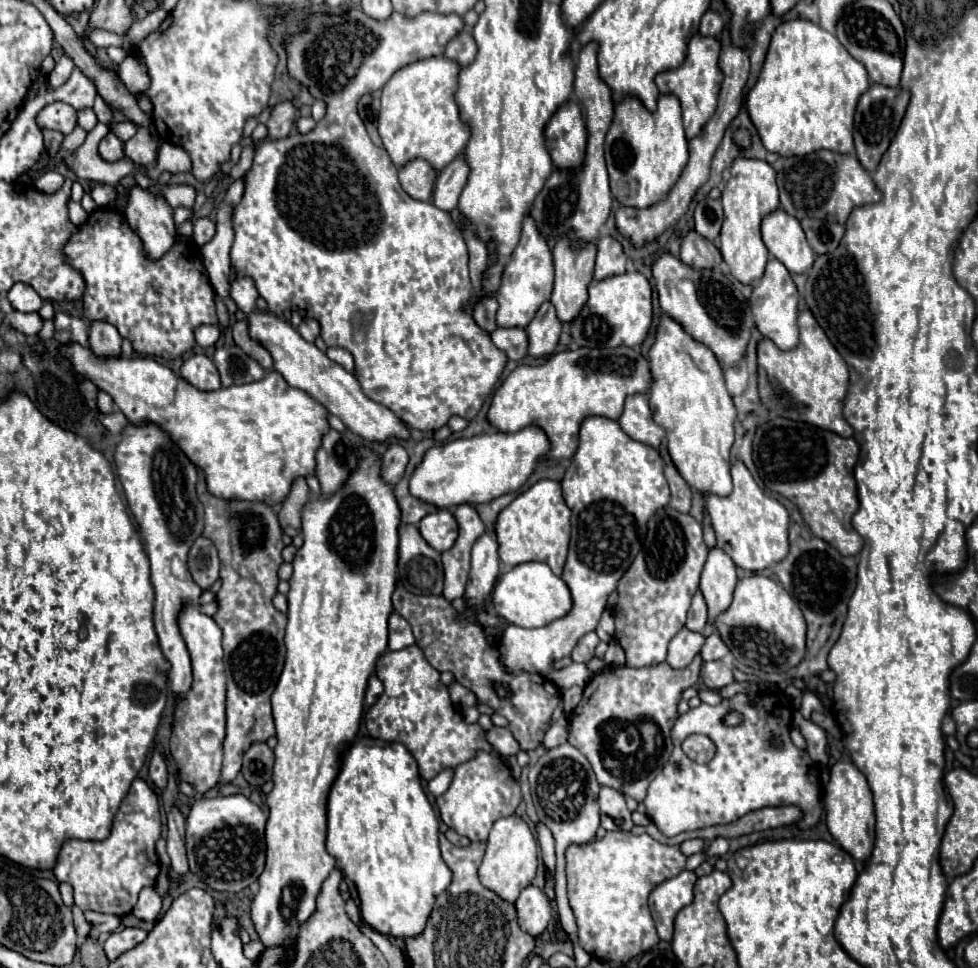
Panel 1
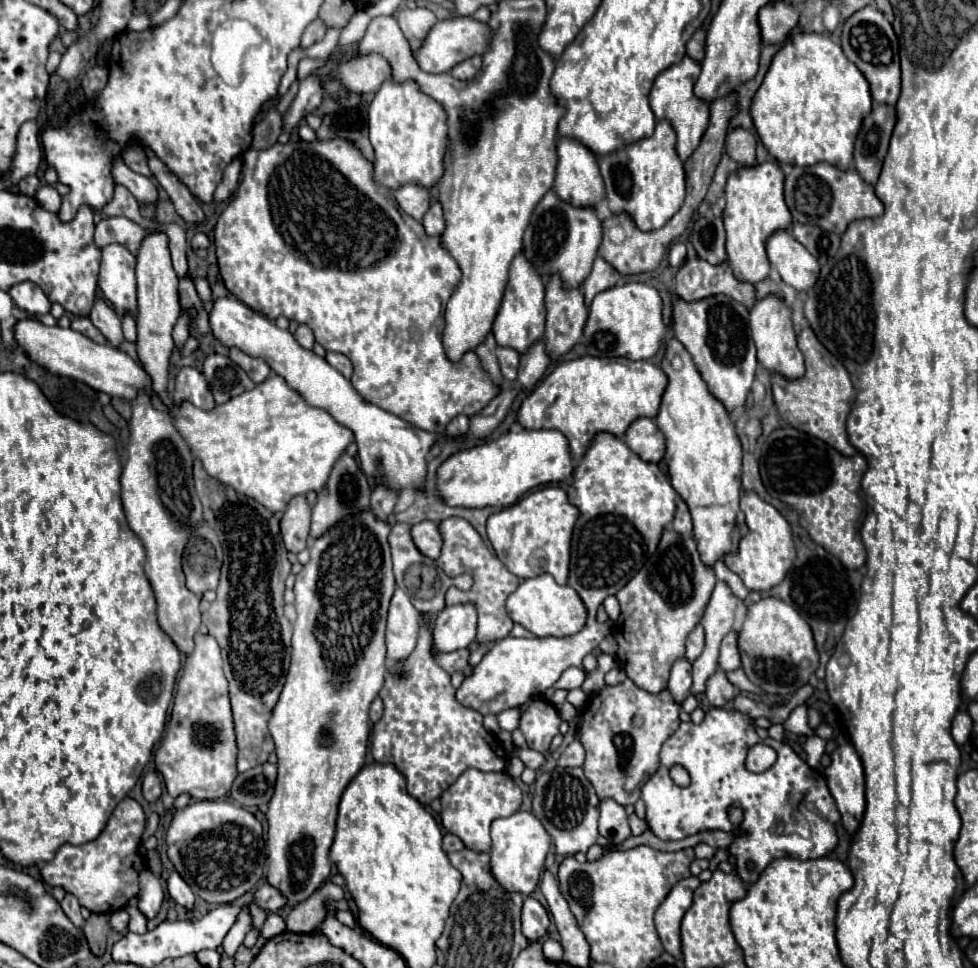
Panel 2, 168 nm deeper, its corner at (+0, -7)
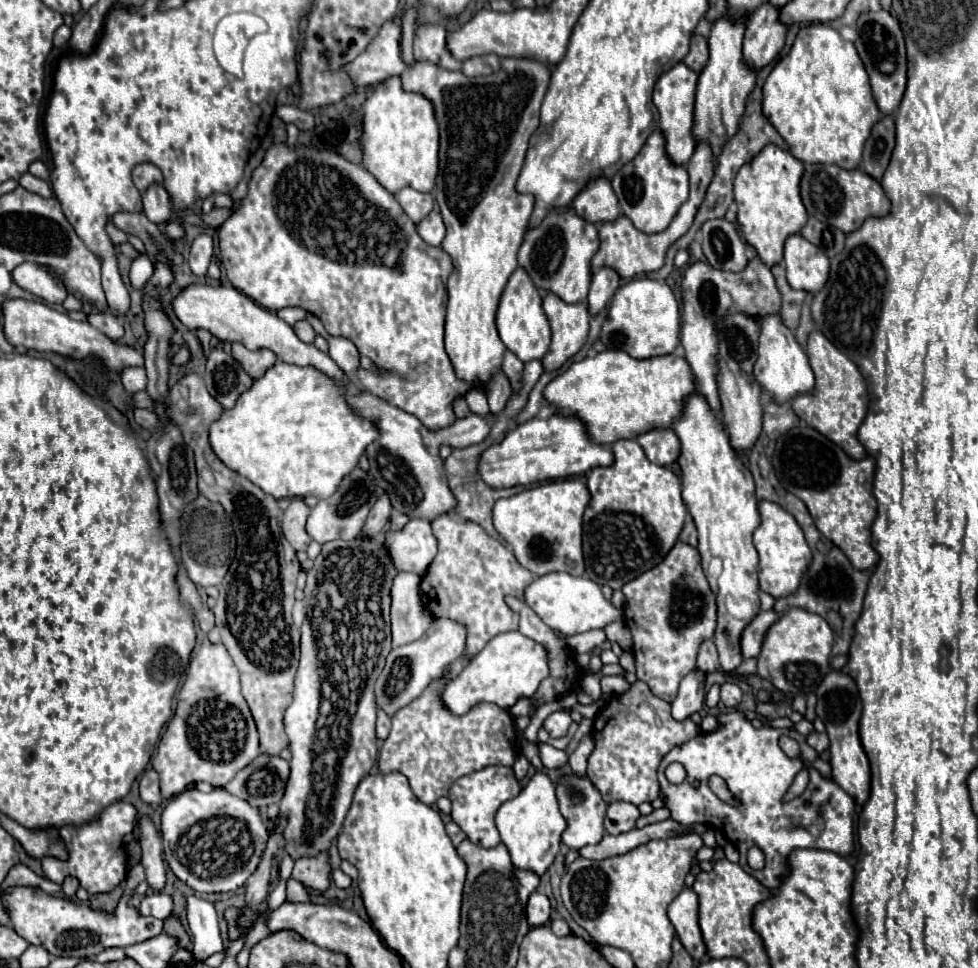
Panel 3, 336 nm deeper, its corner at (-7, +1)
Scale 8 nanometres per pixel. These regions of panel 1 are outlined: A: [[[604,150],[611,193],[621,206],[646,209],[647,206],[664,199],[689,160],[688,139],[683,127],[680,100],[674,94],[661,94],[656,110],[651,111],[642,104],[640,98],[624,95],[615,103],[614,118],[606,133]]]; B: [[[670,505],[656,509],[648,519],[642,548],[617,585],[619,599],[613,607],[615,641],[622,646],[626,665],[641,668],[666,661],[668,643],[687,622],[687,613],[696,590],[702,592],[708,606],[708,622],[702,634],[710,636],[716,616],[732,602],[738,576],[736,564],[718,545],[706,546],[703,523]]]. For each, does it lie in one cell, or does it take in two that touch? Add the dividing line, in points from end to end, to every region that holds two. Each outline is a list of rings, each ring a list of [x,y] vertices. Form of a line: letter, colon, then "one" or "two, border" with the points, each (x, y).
A: one
B: two, border (708, 549), (699, 575), (699, 588)

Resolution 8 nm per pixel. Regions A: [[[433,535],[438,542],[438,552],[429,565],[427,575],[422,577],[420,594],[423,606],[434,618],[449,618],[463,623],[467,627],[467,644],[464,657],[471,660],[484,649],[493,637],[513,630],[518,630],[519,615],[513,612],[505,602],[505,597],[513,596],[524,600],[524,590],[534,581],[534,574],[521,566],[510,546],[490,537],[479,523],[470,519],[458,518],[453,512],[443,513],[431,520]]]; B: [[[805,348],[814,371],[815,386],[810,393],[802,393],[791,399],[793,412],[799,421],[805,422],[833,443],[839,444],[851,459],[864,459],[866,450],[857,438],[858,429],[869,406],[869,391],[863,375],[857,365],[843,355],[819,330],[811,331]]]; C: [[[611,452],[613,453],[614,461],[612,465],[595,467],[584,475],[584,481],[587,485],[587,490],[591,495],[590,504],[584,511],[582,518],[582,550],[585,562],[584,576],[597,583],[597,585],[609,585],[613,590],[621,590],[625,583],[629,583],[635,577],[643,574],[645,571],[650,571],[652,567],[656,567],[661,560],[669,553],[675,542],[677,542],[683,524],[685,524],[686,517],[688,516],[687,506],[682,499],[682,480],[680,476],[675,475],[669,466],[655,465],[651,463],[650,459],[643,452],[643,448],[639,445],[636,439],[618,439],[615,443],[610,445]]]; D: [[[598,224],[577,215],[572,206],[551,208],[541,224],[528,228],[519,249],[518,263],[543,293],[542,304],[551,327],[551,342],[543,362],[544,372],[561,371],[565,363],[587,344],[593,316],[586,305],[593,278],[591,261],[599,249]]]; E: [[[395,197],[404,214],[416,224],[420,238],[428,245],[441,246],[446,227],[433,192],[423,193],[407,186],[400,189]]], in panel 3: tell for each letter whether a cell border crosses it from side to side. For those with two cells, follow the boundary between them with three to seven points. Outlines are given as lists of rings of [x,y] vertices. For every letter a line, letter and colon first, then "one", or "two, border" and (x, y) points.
A: one
B: one
C: one
D: two, border (545, 292), (554, 292), (567, 302), (585, 302)
E: two, border (436, 204), (427, 215), (416, 224)

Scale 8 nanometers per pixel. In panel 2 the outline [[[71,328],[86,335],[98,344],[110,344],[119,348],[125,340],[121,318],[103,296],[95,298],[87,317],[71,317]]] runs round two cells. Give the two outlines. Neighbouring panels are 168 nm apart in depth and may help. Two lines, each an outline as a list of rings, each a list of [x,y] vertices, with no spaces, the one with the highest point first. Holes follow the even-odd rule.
[[[103,296],[95,298],[89,319],[104,334],[110,345],[119,348],[125,340],[121,318]]]
[[[71,317],[71,328],[82,335],[86,335],[92,341],[98,344],[109,344],[108,339],[104,337],[104,334],[97,329],[96,326],[92,323],[92,320],[87,317]]]

